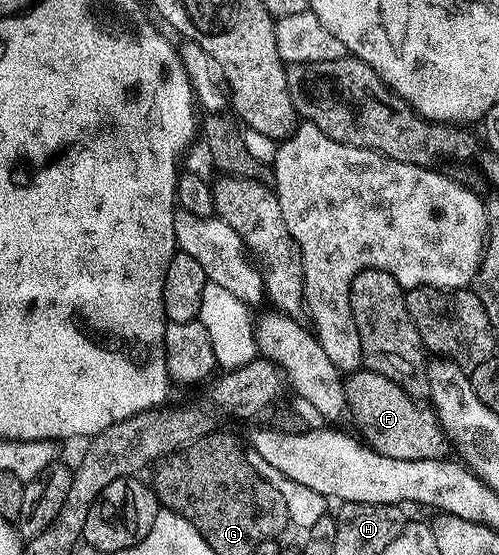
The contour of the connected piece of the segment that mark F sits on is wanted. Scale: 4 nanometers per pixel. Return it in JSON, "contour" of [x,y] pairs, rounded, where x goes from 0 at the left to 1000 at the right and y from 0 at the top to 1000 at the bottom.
{"contour":[[[719,663],[691,683],[691,690],[699,748],[707,748],[725,771],[741,811],[786,829],[874,829],[904,816],[904,791],[876,744],[860,730],[840,728],[822,717],[818,706],[786,692],[778,677]]]}

